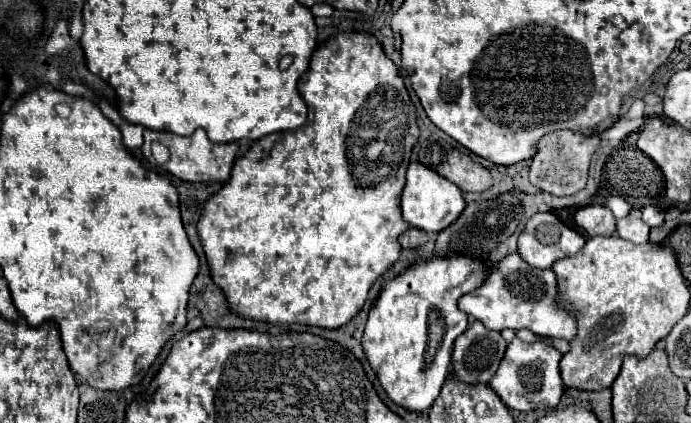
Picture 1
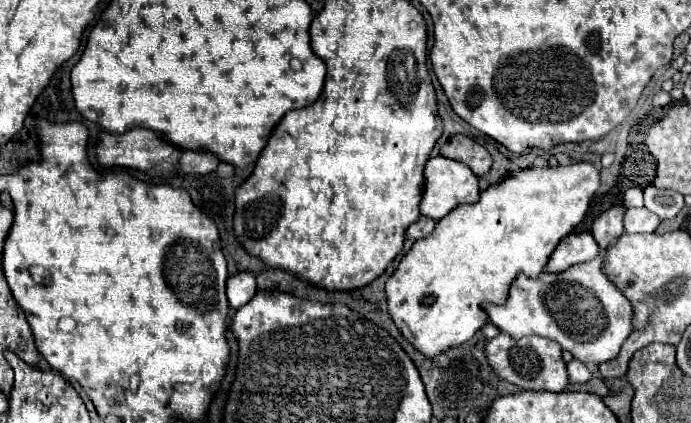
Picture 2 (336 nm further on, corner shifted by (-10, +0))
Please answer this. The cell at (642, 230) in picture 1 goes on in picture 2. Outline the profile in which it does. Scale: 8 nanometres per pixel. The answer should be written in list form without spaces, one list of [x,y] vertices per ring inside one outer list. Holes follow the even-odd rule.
[[[632,207],[624,215],[624,231],[626,233],[654,233],[660,225],[658,215],[648,211],[646,207]]]

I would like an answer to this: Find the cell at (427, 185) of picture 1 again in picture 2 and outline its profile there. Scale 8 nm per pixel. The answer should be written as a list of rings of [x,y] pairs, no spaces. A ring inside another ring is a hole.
[[[432,157],[426,163],[424,169],[424,193],[420,201],[420,211],[422,215],[440,221],[444,215],[448,215],[456,205],[462,203],[476,203],[478,201],[478,177],[460,161],[450,161],[446,157]]]

